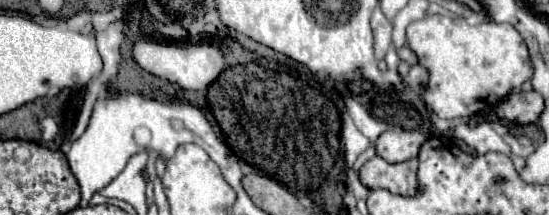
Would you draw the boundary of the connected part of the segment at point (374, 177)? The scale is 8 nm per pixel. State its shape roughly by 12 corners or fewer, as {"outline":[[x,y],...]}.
{"outline":[[379,155],[359,169],[369,189],[413,195],[417,159],[387,163]]}

